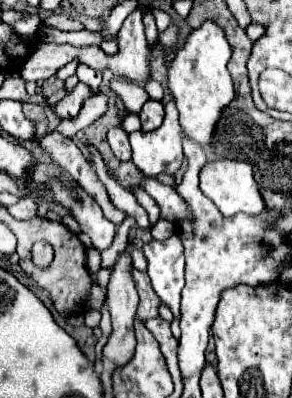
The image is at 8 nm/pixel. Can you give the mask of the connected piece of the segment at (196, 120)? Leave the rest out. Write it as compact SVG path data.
M204 20L200 28L188 34L168 66L168 90L180 112L180 126L186 136L200 142L204 148L210 148L212 128L216 126L222 108L234 98L232 78L226 68L230 54L232 50L222 28L214 24L214 20Z

